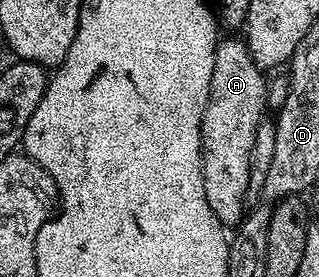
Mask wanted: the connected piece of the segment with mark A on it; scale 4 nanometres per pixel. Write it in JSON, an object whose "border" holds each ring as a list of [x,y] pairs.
{"border":[[[232,36],[229,42],[221,41],[216,47],[210,96],[200,125],[206,204],[214,208],[214,216],[228,228],[235,227],[246,213],[254,136],[266,114],[269,83],[247,45],[237,38]]]}

